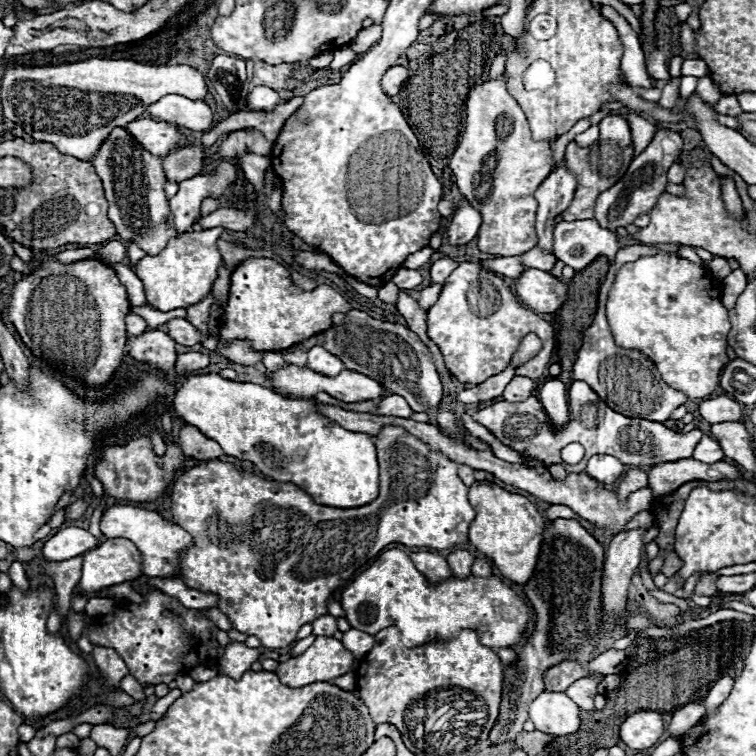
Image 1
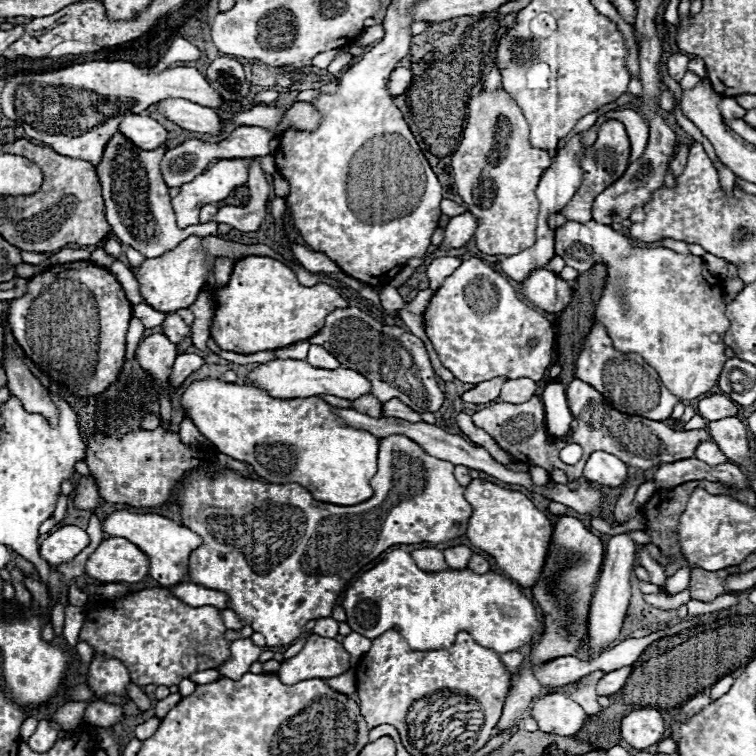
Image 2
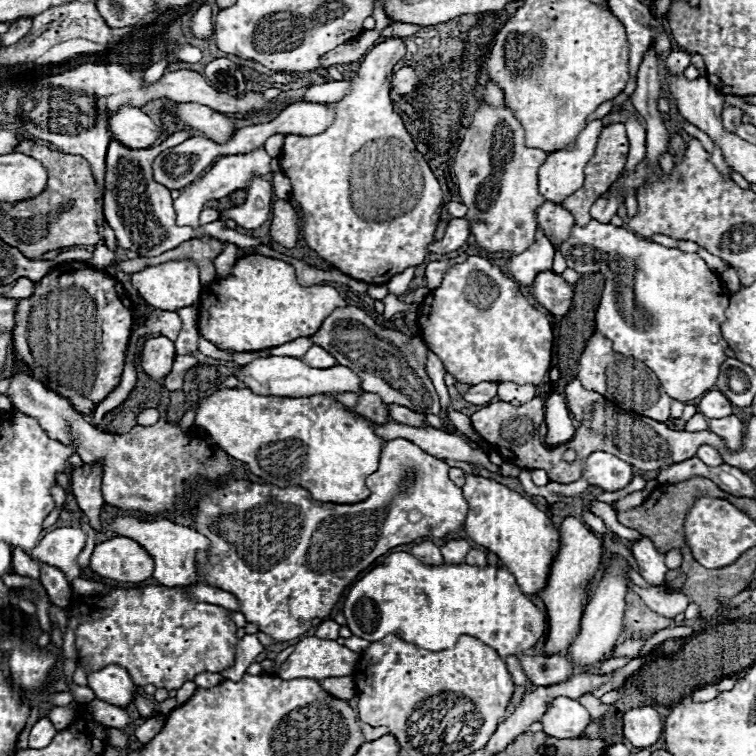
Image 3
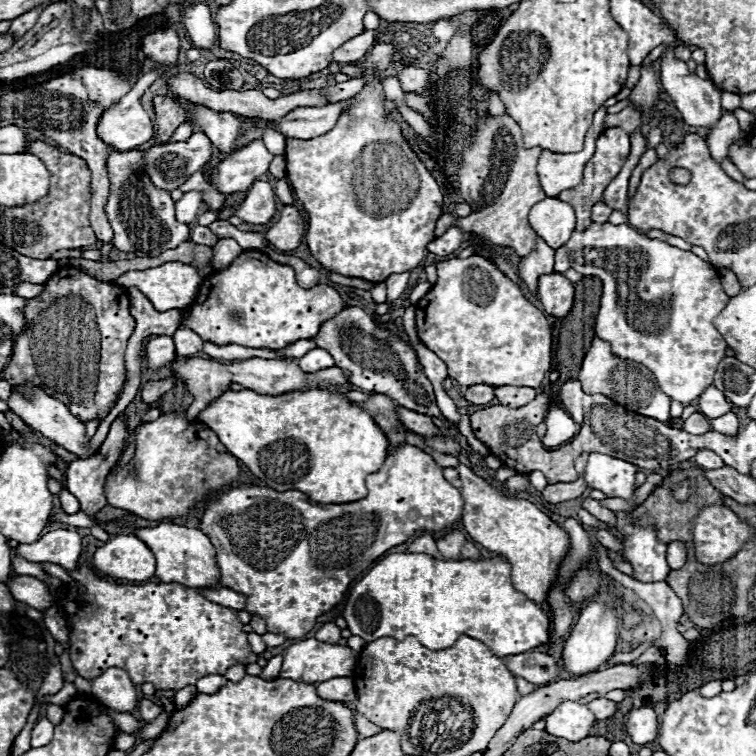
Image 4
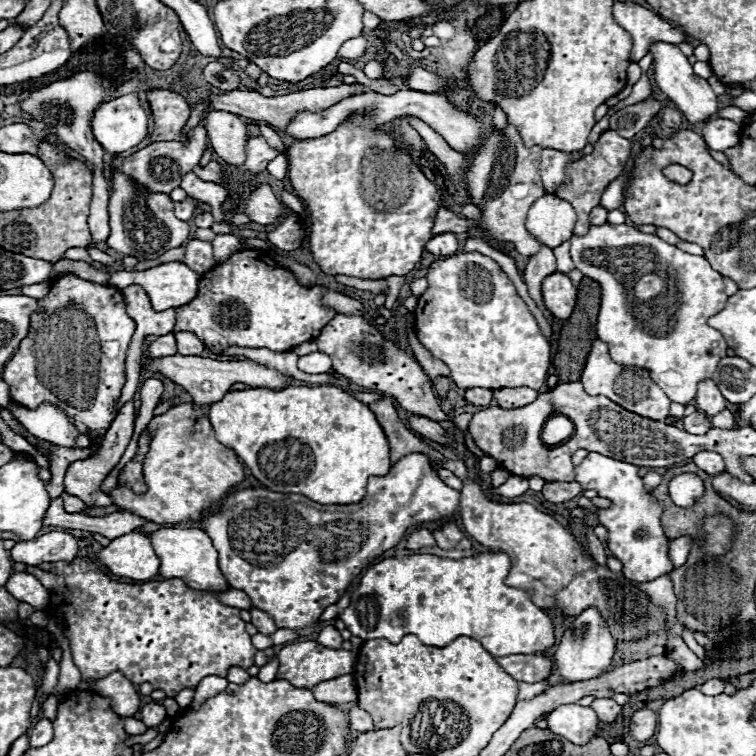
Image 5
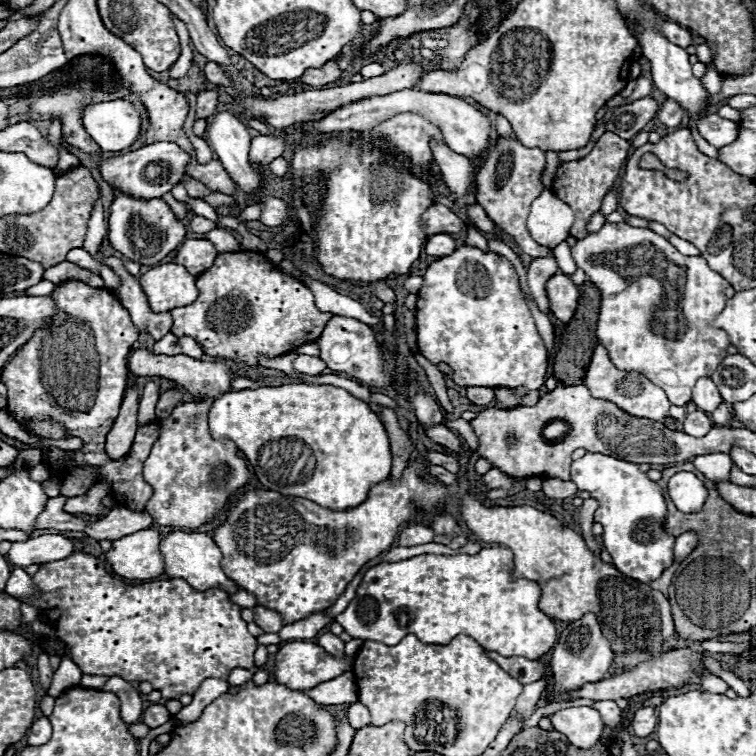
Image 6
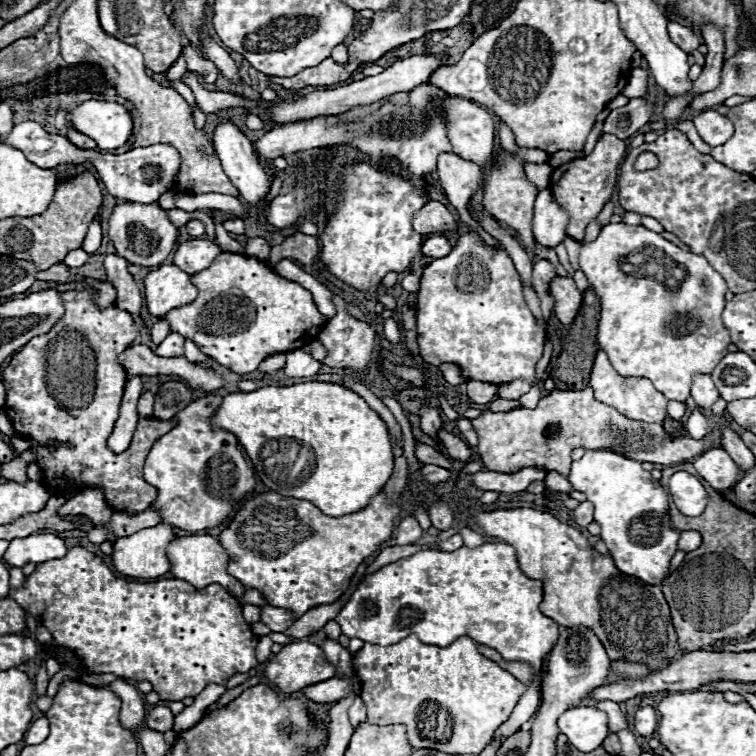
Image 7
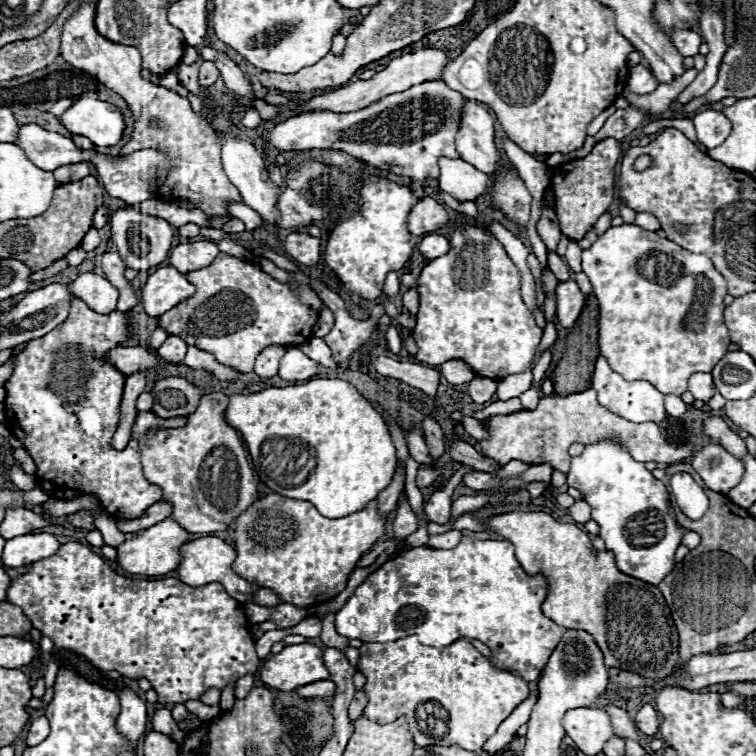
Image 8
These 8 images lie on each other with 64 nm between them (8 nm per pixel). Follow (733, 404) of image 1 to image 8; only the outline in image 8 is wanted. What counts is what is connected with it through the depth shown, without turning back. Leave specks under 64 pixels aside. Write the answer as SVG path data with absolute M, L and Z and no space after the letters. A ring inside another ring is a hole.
M708 372L692 374L688 380L688 390L696 400L702 400L702 402L710 402L710 398L716 394L716 386Z

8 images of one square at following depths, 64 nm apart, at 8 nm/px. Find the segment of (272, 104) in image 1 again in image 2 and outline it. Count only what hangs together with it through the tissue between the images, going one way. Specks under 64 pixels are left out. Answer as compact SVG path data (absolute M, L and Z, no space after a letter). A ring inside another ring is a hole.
M260 90L260 92L254 94L252 104L254 106L270 106L272 102L276 102L276 98L278 98L276 90Z

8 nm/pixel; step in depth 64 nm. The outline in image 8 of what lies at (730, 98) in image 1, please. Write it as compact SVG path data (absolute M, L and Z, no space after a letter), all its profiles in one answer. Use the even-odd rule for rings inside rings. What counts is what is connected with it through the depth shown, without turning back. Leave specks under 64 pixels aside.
M702 110L692 120L694 120L696 132L698 132L698 140L706 148L720 146L732 132L730 120L718 110Z

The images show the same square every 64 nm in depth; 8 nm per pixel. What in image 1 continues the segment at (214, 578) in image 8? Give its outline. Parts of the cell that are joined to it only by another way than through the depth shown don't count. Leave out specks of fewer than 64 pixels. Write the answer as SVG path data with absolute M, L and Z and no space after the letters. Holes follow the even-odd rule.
M128 504L110 506L100 518L100 530L108 540L126 538L126 540L134 542L134 546L138 548L138 552L142 556L142 574L146 574L150 578L174 578L174 574L180 570L180 562L178 562L180 550L184 550L192 544L192 536L186 530L182 530L180 526L170 524L168 520L164 520L162 516L158 516L152 510L136 508L136 506L128 506Z

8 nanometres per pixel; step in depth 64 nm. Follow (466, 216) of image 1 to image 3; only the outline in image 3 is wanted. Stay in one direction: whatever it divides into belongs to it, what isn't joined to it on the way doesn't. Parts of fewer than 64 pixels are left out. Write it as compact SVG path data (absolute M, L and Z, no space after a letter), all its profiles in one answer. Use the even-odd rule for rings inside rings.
M452 218L448 222L446 234L442 240L428 246L428 251L434 254L448 254L452 250L458 250L470 236L470 222L466 218Z

